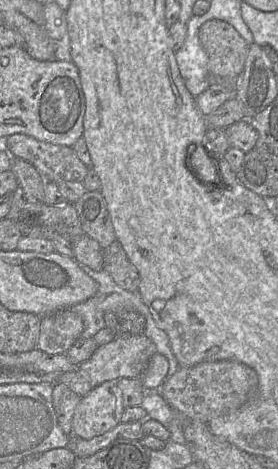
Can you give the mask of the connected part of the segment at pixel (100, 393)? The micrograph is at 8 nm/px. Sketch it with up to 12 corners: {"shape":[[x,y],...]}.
{"shape":[[116,381],[81,397],[71,433],[102,435],[121,422]]}

